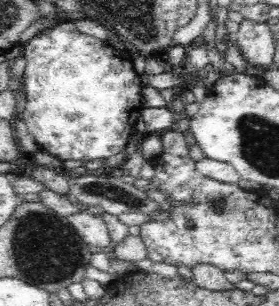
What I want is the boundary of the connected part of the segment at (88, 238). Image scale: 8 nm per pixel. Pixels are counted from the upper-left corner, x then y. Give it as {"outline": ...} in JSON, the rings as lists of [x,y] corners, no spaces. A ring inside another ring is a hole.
{"outline":[[[85,210],[78,214],[70,214],[66,219],[90,248],[100,247],[105,250],[112,245],[106,222],[100,215],[87,213]]]}

